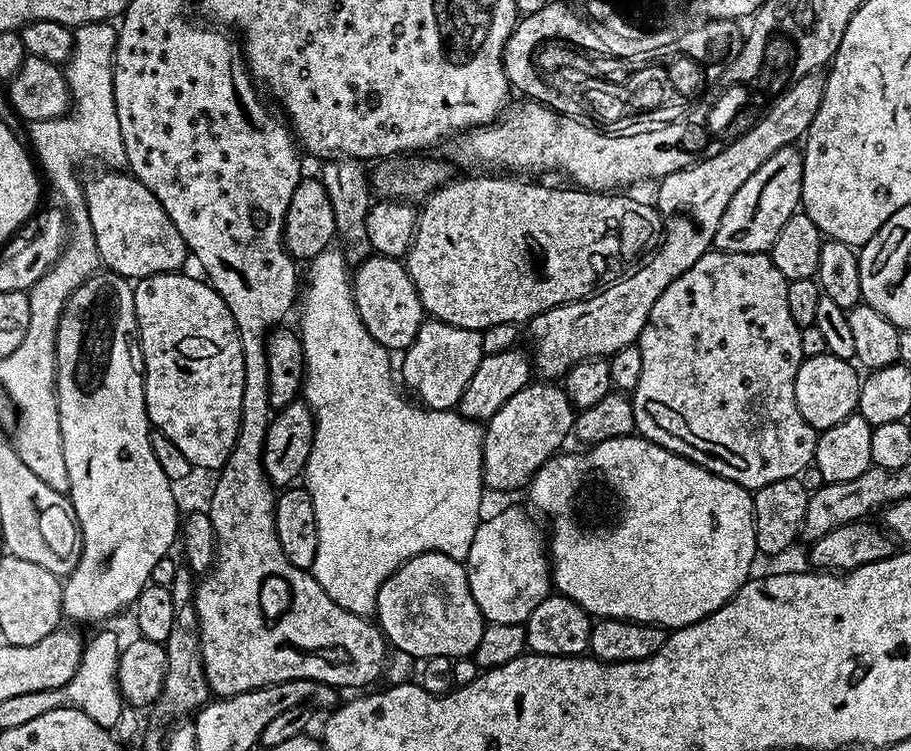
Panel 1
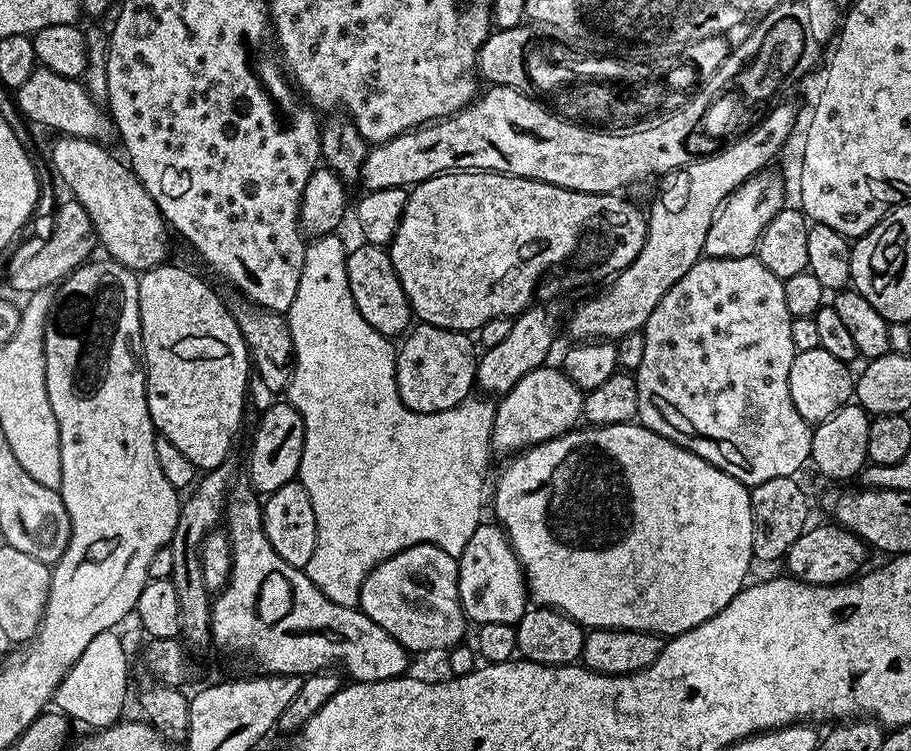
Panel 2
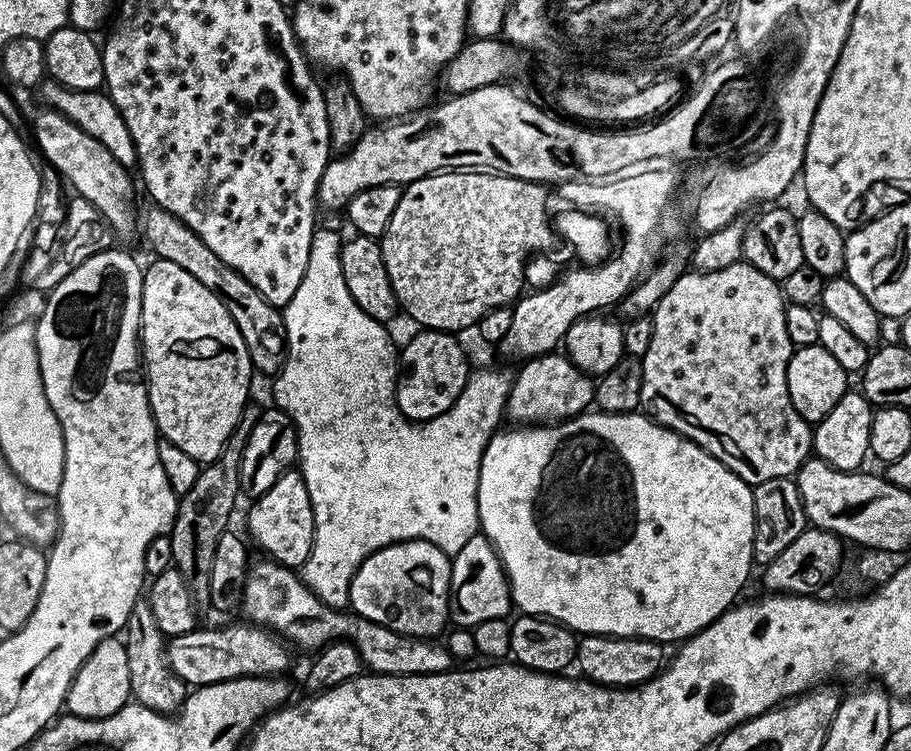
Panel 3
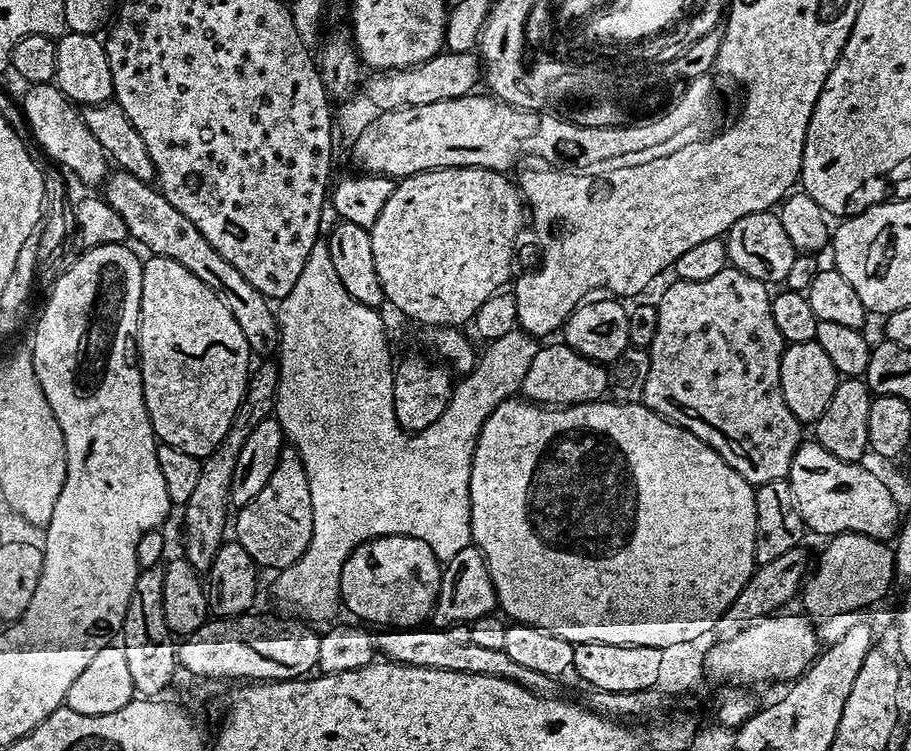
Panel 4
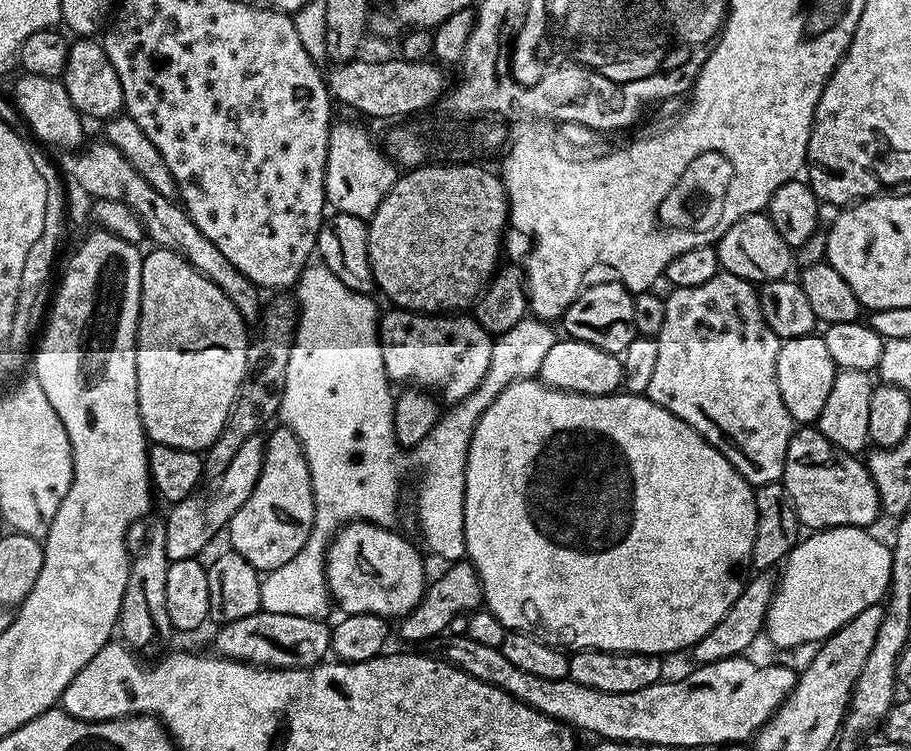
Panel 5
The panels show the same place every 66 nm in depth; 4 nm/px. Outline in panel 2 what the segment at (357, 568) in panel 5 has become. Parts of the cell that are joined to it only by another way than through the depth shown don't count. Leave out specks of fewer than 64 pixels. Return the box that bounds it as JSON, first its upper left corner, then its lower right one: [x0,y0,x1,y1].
[360,544,470,653]

